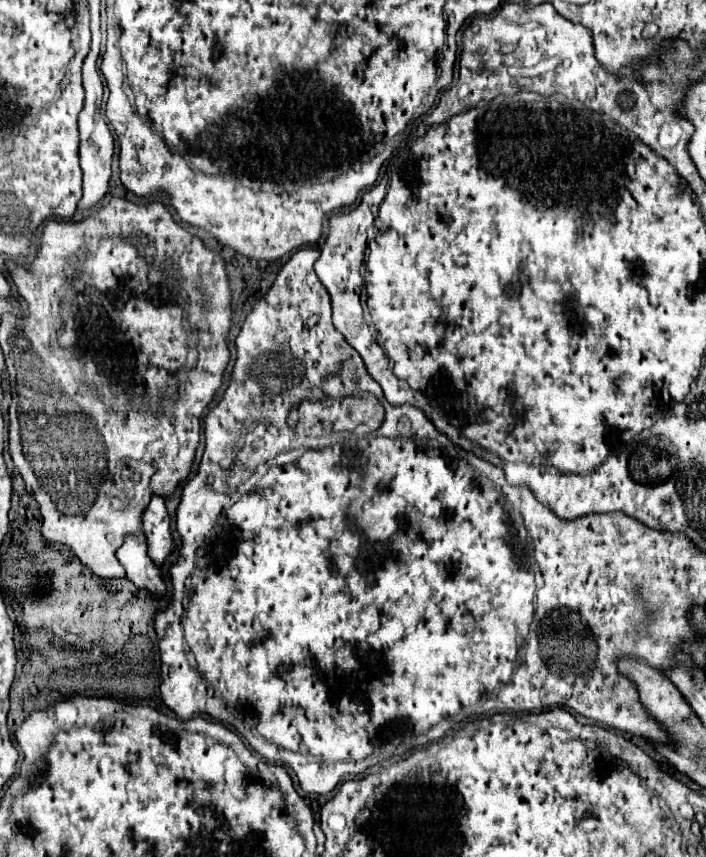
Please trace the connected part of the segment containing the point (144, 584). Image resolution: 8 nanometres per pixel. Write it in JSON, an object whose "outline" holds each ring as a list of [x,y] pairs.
{"outline":[[[128,536],[124,544],[116,552],[120,564],[126,570],[126,576],[132,584],[138,588],[148,590],[152,596],[164,596],[166,584],[160,576],[160,570],[152,564],[152,560],[146,554],[146,538],[140,536]]]}

